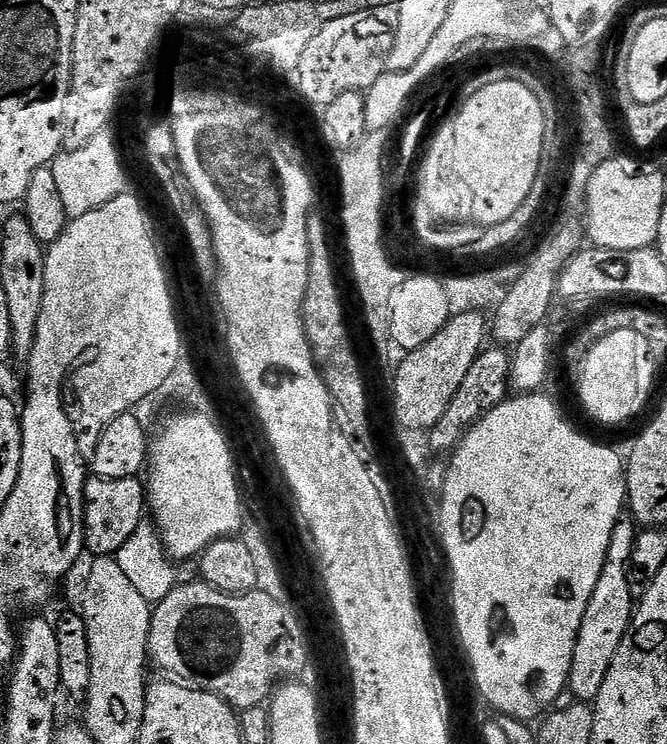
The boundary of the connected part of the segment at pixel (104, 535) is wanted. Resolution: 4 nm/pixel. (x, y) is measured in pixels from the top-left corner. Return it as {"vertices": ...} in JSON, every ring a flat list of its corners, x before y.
{"vertices":[[92,476,84,482,84,546,95,557,115,557,116,551,138,530,138,526,146,516,146,484,143,479,131,476,130,478,102,478]]}

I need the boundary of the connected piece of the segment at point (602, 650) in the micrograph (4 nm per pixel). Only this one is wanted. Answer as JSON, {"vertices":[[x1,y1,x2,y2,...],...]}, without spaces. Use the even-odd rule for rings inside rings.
{"vertices":[[621,518,614,526,614,534,610,534,610,550,602,566,602,578,598,578,598,586,594,586,594,594,590,594,590,606,586,606,586,614,582,614,582,626,574,642,567,691,577,701,596,701,602,682,606,682,606,670,610,670,610,662,614,662,614,654,618,654,618,646,632,625,634,597,626,582,626,574,637,531,637,525,631,519]]}

